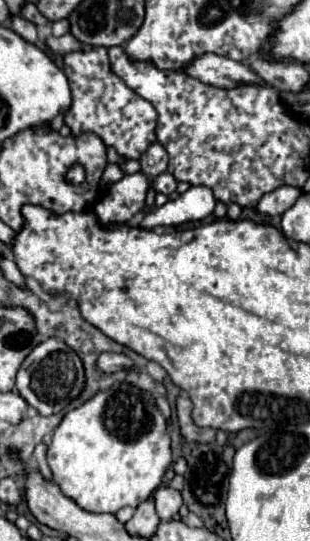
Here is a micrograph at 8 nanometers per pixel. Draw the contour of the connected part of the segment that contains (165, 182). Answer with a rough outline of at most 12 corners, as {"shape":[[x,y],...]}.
{"shape":[[161,173],[153,181],[153,189],[171,195],[177,189],[175,177]]}

